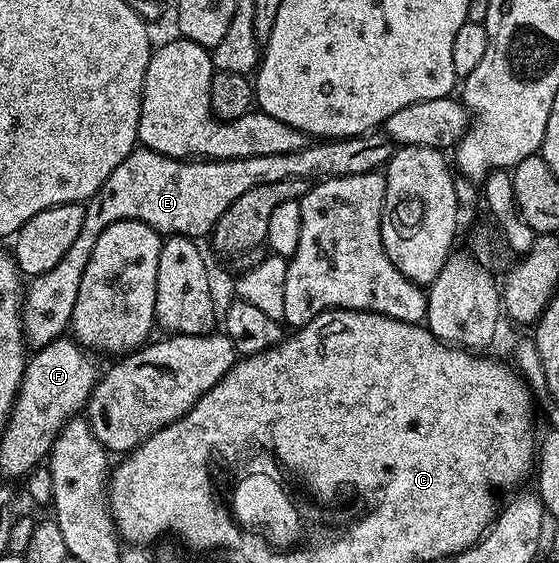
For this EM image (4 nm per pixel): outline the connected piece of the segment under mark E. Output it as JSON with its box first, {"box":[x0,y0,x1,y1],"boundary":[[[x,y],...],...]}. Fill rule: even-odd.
{"box":[22,129,396,349],"boundary":[[[375,129],[364,135],[351,135],[348,139],[328,139],[312,141],[304,149],[292,153],[268,153],[264,157],[244,157],[243,159],[173,159],[155,151],[136,149],[112,173],[108,173],[108,181],[96,189],[91,199],[87,199],[84,206],[84,225],[80,225],[80,234],[64,257],[48,273],[33,276],[25,284],[22,297],[22,334],[31,348],[37,349],[48,345],[52,341],[63,338],[70,327],[72,309],[76,309],[76,293],[80,293],[80,281],[84,278],[84,269],[88,269],[88,257],[92,257],[92,249],[96,245],[96,237],[108,229],[108,225],[116,225],[116,221],[138,219],[148,225],[153,231],[165,237],[168,235],[187,235],[189,239],[201,240],[201,235],[209,236],[213,232],[216,221],[240,197],[248,193],[256,185],[272,185],[276,181],[289,179],[308,179],[311,181],[335,179],[345,175],[359,175],[385,168],[390,162],[391,155],[396,150],[395,144],[390,142],[385,130]]]}

